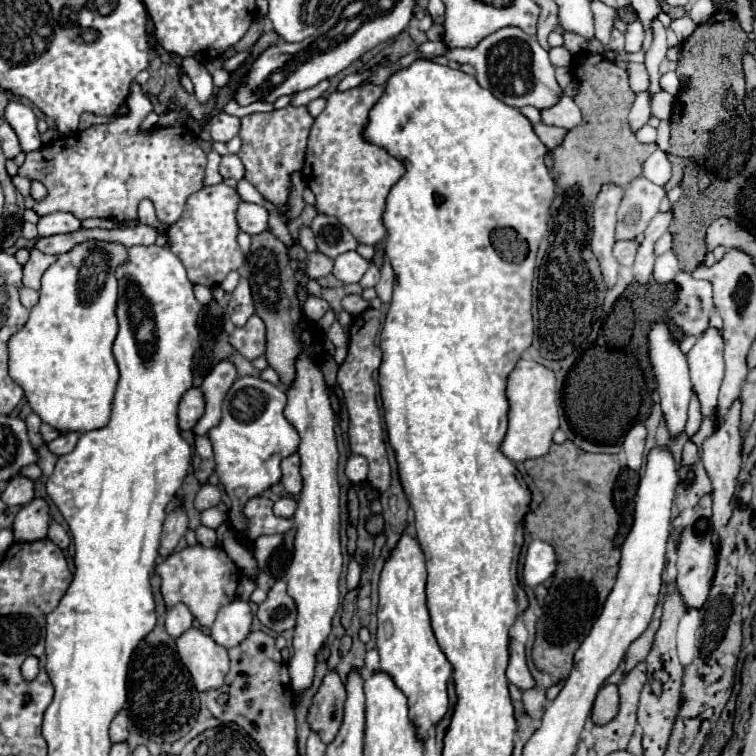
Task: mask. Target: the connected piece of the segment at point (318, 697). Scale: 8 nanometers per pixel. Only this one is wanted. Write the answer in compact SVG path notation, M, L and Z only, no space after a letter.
M330 670L318 686L306 718L312 732L316 732L324 744L330 744L340 730L344 718L344 702L346 702L344 680L338 676L336 670Z

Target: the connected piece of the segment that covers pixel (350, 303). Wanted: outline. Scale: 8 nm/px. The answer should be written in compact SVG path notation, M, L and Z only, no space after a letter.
M348 294L348 296L344 296L342 306L344 306L344 310L348 310L350 314L356 316L356 314L364 312L364 310L370 306L370 302L364 300L360 294Z

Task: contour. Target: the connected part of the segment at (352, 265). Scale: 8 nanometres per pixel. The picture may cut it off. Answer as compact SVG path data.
M344 252L334 260L334 276L342 282L342 284L352 284L352 282L360 282L360 278L364 276L364 272L368 270L370 262L366 258L362 258L358 252Z

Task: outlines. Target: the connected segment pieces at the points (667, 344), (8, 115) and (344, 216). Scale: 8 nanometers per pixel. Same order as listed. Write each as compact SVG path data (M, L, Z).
M666 324L652 326L652 332L648 334L648 340L650 340L650 348L652 348L652 366L654 366L654 372L656 372L656 382L658 382L658 392L660 392L660 400L662 400L662 412L664 412L666 428L668 428L672 438L678 438L686 428L688 402L690 402L690 394L692 394L686 356L680 352L678 342L672 340L670 330L666 328Z
M10 100L6 104L4 118L14 128L16 136L20 140L22 152L32 152L32 150L40 148L42 140L40 140L40 134L36 130L36 116L34 116L30 106L24 106L22 102Z
M364 80L360 86L346 92L328 94L326 108L314 120L308 154L302 168L302 176L308 188L316 196L316 210L328 216L336 216L362 244L378 244L386 238L388 230L384 226L386 198L392 186L404 176L404 164L390 156L384 148L364 140L364 130L368 124L368 114L372 106L380 100L384 84L374 84Z

